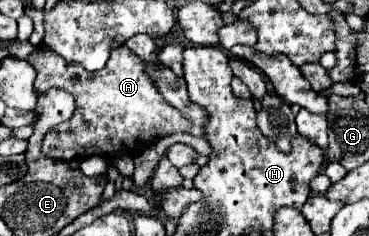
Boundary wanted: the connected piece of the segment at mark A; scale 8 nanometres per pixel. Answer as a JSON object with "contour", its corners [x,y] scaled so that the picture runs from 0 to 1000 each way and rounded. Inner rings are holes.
{"contour":[[[103,191],[76,267],[103,309],[92,352],[98,403],[152,369],[184,386],[206,428],[201,487],[125,564],[114,597],[114,648],[125,665],[163,682],[228,682],[249,657],[287,657],[298,674],[325,657],[358,665],[396,631],[396,614],[472,564],[515,564],[520,547],[520,521],[477,453],[461,453],[461,436],[439,419],[439,394],[428,386],[417,335],[407,335],[390,258],[374,250],[374,233],[363,233],[341,191],[309,208],[287,284],[260,309],[244,309],[206,267],[179,267],[125,191]]]}

